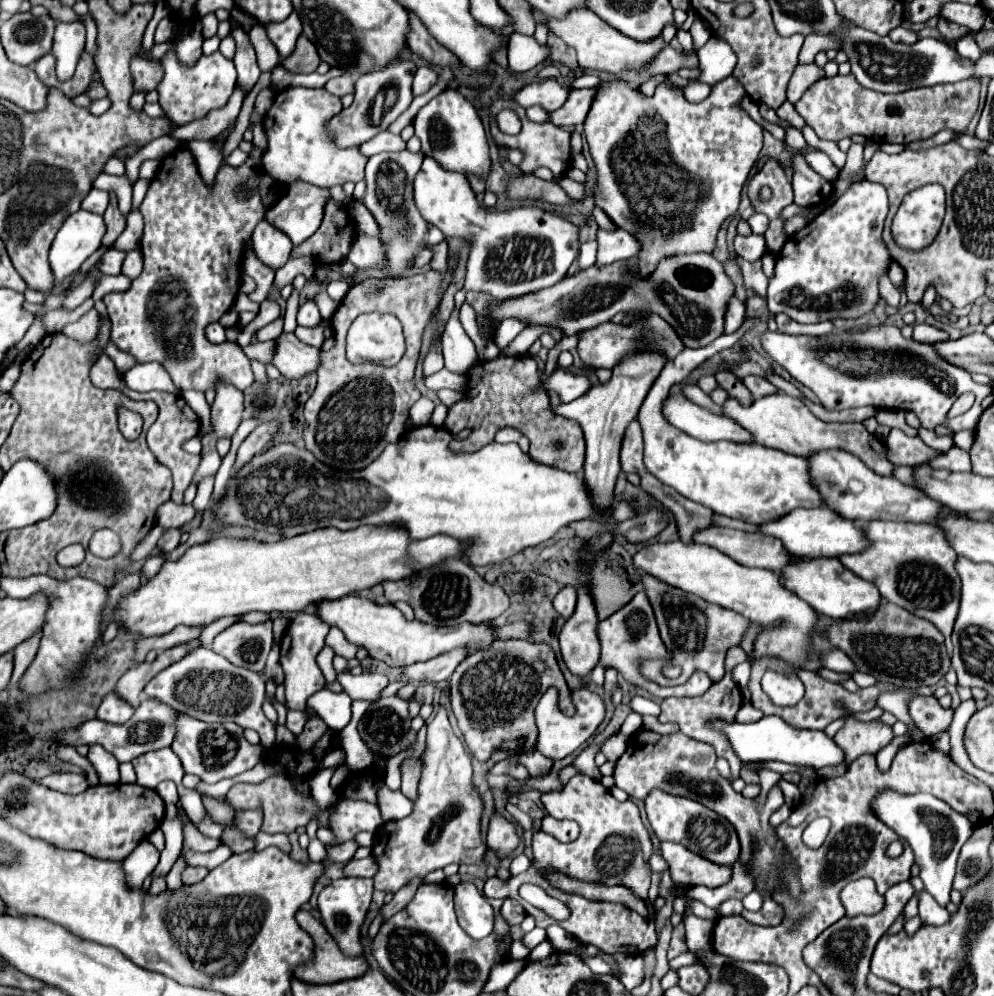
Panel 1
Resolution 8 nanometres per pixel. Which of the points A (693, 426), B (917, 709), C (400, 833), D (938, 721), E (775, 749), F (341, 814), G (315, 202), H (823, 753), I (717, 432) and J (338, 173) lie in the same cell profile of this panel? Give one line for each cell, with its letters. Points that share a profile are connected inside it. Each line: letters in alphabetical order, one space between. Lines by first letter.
A I
B D
C
E H
F
G
J

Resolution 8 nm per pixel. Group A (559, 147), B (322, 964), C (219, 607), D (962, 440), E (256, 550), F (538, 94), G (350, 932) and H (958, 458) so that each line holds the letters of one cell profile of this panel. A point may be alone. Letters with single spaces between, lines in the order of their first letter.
A
B
C E
D
F
G
H

